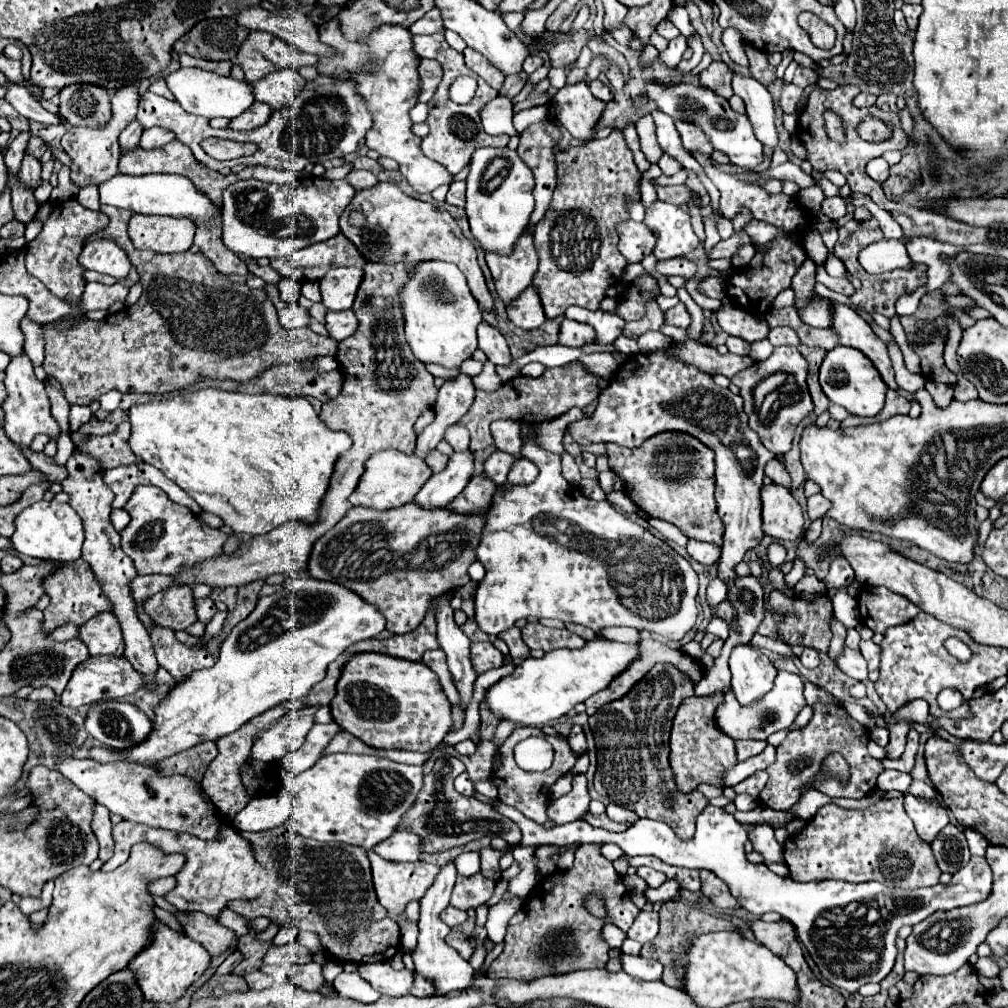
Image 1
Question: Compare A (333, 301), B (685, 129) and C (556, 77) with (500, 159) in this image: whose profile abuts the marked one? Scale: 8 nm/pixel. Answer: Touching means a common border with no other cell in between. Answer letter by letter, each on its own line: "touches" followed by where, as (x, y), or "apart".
A: apart
B: apart
C: apart

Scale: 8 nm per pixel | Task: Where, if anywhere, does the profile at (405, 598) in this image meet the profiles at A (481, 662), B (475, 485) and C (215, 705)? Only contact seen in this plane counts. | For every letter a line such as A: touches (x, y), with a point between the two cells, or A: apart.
A: apart
B: touches (463, 514)
C: touches (352, 591)

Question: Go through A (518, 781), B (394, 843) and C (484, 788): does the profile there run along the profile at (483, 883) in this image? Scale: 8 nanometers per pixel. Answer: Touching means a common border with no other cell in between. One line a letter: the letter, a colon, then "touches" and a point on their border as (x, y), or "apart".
A: apart
B: apart
C: apart

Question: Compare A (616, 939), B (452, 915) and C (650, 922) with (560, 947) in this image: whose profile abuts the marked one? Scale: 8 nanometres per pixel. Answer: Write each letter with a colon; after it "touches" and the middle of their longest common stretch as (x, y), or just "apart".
A: touches (602, 930)
B: apart
C: touches (633, 921)

